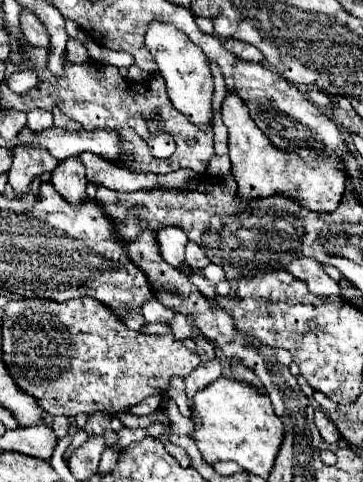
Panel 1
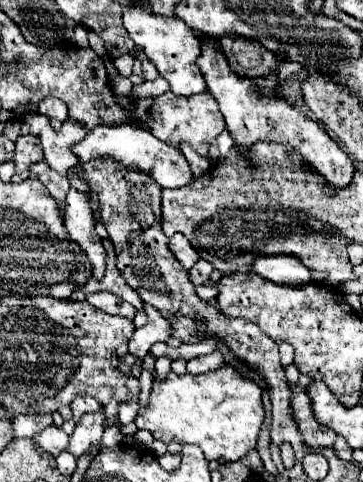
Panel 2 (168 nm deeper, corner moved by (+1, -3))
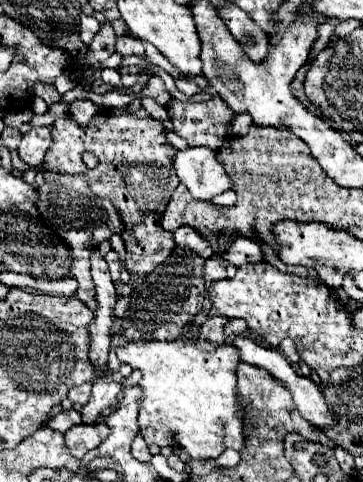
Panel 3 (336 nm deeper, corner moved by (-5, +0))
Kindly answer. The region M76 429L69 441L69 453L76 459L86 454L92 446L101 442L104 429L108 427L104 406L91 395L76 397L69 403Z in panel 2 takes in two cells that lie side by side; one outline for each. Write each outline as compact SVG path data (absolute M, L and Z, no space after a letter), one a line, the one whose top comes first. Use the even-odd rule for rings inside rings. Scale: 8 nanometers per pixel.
M83 395L76 397L74 401L71 401L69 407L71 407L74 421L77 422L86 412L98 411L98 408L101 407L101 405L95 397Z
M104 406L99 407L96 412L86 412L76 422L76 429L69 441L69 453L76 459L86 454L92 446L101 442L104 429L108 425Z

